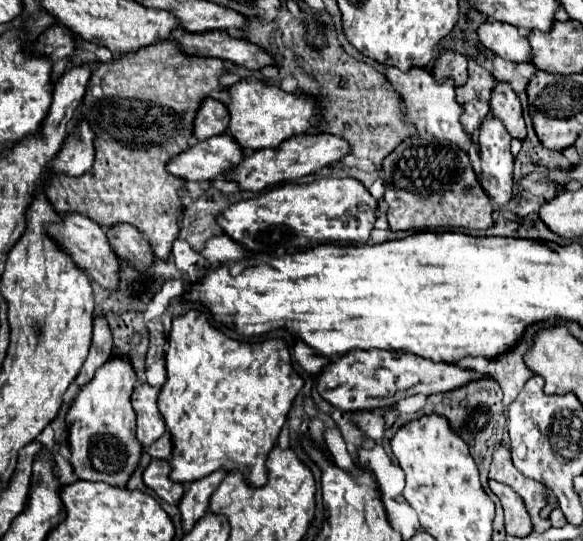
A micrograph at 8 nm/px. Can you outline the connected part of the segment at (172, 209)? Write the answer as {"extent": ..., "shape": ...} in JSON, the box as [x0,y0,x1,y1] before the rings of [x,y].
{"extent":[47,40,225,260],"shape":[[[167,40],[167,46],[151,46],[151,50],[139,50],[139,54],[131,54],[131,58],[119,58],[115,60],[113,64],[97,64],[97,68],[93,70],[93,76],[91,76],[91,82],[87,86],[87,94],[85,94],[85,106],[79,110],[79,114],[89,122],[89,126],[93,128],[93,132],[97,134],[97,140],[95,140],[95,162],[93,162],[93,168],[83,174],[83,176],[77,176],[77,178],[71,178],[71,176],[51,176],[49,178],[49,186],[47,186],[47,198],[49,202],[53,204],[53,208],[59,212],[59,214],[69,214],[69,212],[79,212],[79,214],[87,214],[91,220],[95,220],[99,226],[103,228],[109,228],[109,226],[115,226],[119,222],[129,222],[133,224],[151,244],[153,248],[153,254],[159,258],[159,260],[167,260],[171,256],[171,246],[175,242],[175,238],[179,236],[179,216],[183,214],[183,198],[179,192],[185,190],[185,180],[183,178],[177,178],[173,176],[169,170],[167,170],[167,164],[171,158],[179,156],[183,150],[187,150],[187,146],[193,146],[197,142],[195,134],[193,134],[193,122],[195,122],[195,116],[197,116],[197,110],[201,108],[203,100],[211,94],[211,92],[219,92],[219,90],[225,90],[225,86],[221,86],[221,76],[225,74],[225,62],[219,60],[219,58],[209,58],[209,56],[191,56],[191,54],[185,54],[181,50],[181,44],[177,40]]]}

